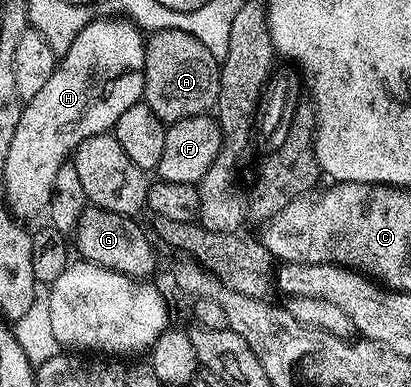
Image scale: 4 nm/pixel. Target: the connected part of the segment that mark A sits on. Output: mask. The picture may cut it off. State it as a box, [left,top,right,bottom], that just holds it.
[142,29,220,123]

